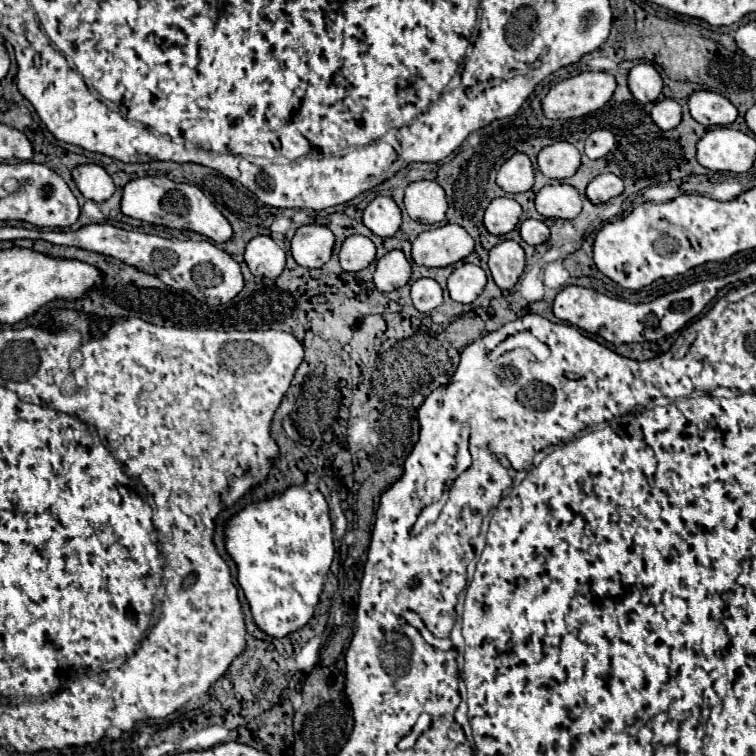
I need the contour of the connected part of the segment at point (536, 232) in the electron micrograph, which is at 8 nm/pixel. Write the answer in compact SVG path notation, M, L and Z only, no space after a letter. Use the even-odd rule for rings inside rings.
M530 218L530 220L524 220L520 224L520 236L526 244L538 246L538 244L544 244L550 238L550 230L542 220Z

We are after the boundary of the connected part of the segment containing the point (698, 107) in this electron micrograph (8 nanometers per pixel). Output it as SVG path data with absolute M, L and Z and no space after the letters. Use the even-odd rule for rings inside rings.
M694 92L688 100L688 106L692 118L704 126L728 126L738 116L736 106L716 92Z

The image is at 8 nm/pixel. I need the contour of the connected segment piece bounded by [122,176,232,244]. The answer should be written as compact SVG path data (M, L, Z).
M146 176L136 178L124 186L122 196L122 212L130 218L138 218L150 224L178 228L178 230L194 230L210 240L222 244L232 238L232 226L224 218L224 214L204 196L204 192L194 184L178 184L166 176Z

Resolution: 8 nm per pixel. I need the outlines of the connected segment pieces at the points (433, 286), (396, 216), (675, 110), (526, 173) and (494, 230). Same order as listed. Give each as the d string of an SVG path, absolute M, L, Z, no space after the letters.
M420 278L412 284L412 304L418 312L430 312L442 304L442 288L434 278Z
M376 196L364 210L364 226L380 238L390 238L402 224L400 208L390 196Z
M658 100L658 102L654 102L650 116L660 130L672 130L680 124L682 110L676 100Z
M516 152L512 158L508 158L500 166L496 182L508 194L518 194L518 192L530 190L534 184L534 170L532 170L530 158L522 152Z
M494 198L484 214L484 226L490 234L502 236L516 228L522 216L522 206L514 198Z

